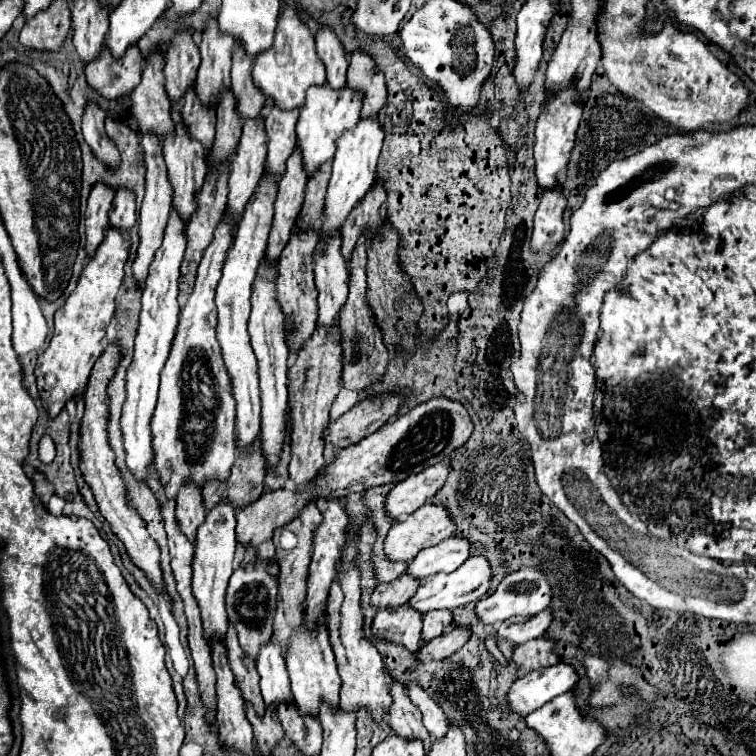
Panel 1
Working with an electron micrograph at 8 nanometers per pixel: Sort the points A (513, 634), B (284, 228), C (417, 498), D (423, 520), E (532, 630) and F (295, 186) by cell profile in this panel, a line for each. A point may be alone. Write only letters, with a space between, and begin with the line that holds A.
A E
B F
C
D

